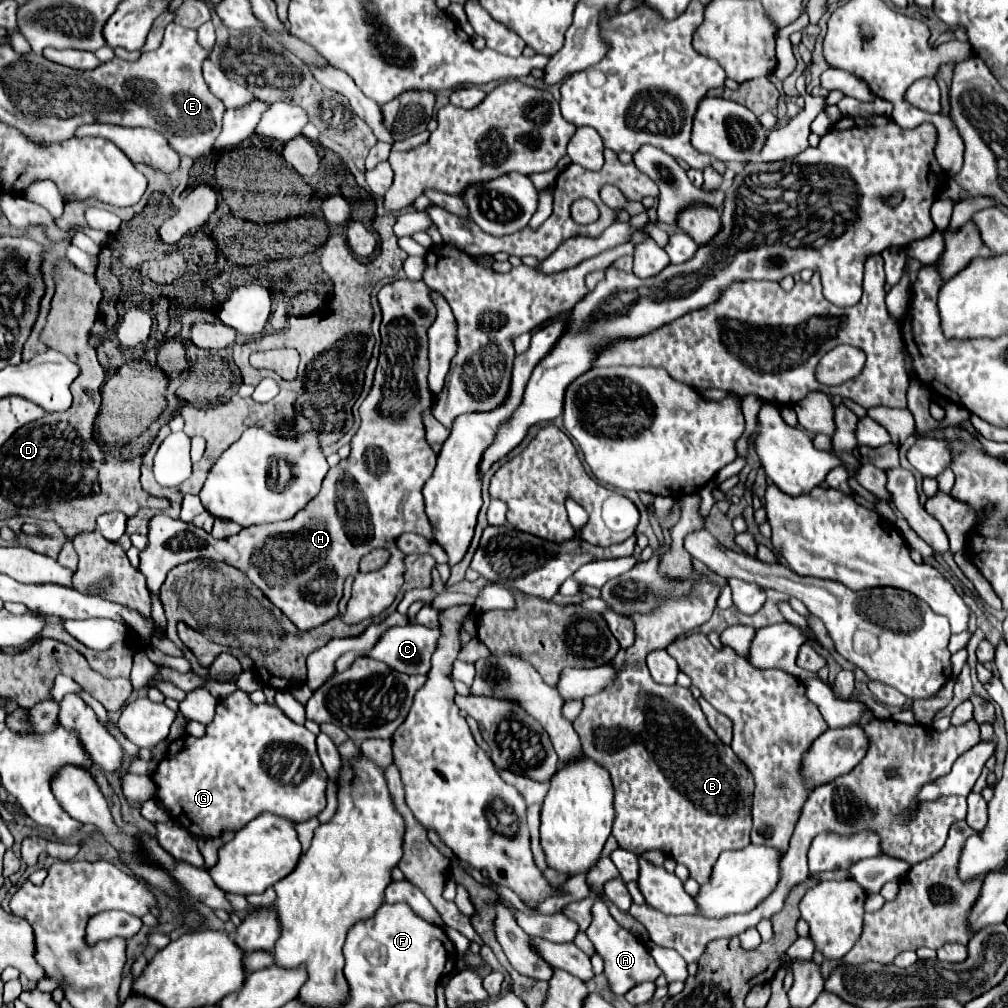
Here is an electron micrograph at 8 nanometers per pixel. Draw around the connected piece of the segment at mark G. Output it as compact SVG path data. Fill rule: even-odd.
M236 691L224 699L218 701L218 707L216 707L216 717L214 721L208 725L206 729L206 735L204 737L192 737L192 735L186 735L182 739L176 739L170 743L170 749L168 749L168 755L160 761L156 773L152 775L156 787L158 787L158 799L160 803L166 807L166 811L170 813L172 819L176 819L176 823L182 823L192 835L196 837L220 837L224 831L228 829L240 829L244 827L248 821L252 821L254 817L262 815L264 811L272 811L274 815L278 817L284 817L292 823L302 823L302 821L308 821L316 815L320 815L320 811L326 807L326 783L328 783L328 775L318 759L318 753L316 753L316 735L312 735L304 725L296 725L292 723L278 707L268 707L268 705L254 705L248 701L248 693L244 691Z

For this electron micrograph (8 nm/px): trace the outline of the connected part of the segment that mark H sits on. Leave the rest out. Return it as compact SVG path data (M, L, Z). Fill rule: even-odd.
M396 279L386 283L378 291L378 305L382 311L380 323L380 359L376 367L376 377L370 395L360 405L360 429L352 437L352 451L346 459L342 459L336 467L328 471L324 477L320 493L310 499L304 509L300 509L292 519L268 523L268 525L252 525L242 529L238 535L228 539L214 539L210 533L194 527L192 523L184 523L180 519L170 519L166 515L156 515L150 521L148 547L140 553L140 571L146 575L148 589L158 593L160 585L166 579L166 573L192 559L212 559L234 565L244 571L250 581L262 589L262 593L288 615L288 619L302 631L324 625L326 621L339 616L346 623L360 623L368 617L380 615L386 607L392 605L396 593L402 587L404 555L396 547L396 537L400 533L418 533L432 539L430 523L424 515L424 499L422 485L432 475L436 467L436 453L424 441L424 425L420 419L420 411L432 405L432 393L428 389L428 337L426 331L436 319L436 307L430 301L430 289L424 281ZM268 539L278 539L280 543L268 543ZM372 549L388 549L390 561L378 571L362 573L358 571L358 561L362 555ZM358 571L358 573L356 573ZM356 573L356 575L354 575ZM348 575L354 575L352 597L348 601L348 609L342 615L338 610L338 602L342 597L342 583Z

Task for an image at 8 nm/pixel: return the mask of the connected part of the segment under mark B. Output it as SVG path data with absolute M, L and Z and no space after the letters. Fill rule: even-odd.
M686 495L680 501L680 521L670 529L670 549L660 557L660 573L670 581L688 581L694 577L694 589L688 595L668 597L652 613L628 615L636 625L636 641L628 649L620 649L610 661L616 667L616 679L610 687L604 687L592 697L584 697L582 713L574 721L574 729L580 735L582 751L586 757L596 761L610 773L614 785L614 825L612 835L618 839L618 845L634 853L644 853L648 849L660 849L666 857L676 863L684 863L690 869L690 877L698 883L706 883L716 863L718 855L726 849L744 849L750 845L750 801L754 791L754 781L744 763L734 755L730 745L724 745L712 727L706 721L698 701L692 697L690 689L684 687L666 687L652 681L648 667L644 663L646 655L656 649L666 649L682 633L692 631L694 627L706 623L716 607L720 587L708 577L702 577L694 571L692 555L684 549L684 537L692 531L704 529L706 519L700 515L700 495Z

